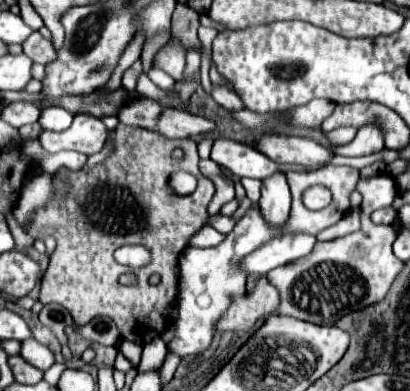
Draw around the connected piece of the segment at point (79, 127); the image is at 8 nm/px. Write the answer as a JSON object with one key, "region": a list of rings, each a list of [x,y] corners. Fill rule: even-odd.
{"region":[[[77,113],[71,127],[65,131],[43,131],[39,137],[41,145],[49,153],[57,153],[63,149],[81,151],[85,155],[93,155],[101,151],[101,145],[105,145],[107,129],[97,117],[89,117],[89,113]]]}

